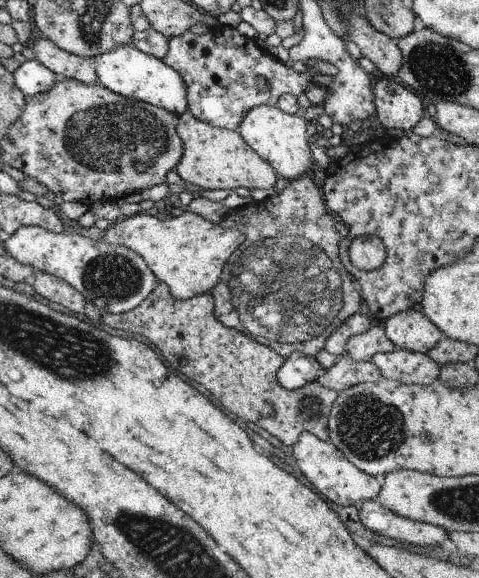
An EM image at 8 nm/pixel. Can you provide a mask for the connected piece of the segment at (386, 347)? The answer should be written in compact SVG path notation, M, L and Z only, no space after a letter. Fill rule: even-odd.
M375 323L367 332L353 335L345 344L345 354L356 361L370 361L377 353L393 352L397 347L389 340L382 323Z

